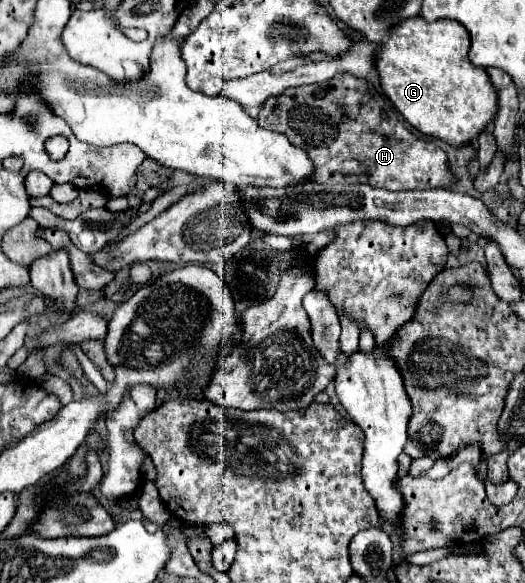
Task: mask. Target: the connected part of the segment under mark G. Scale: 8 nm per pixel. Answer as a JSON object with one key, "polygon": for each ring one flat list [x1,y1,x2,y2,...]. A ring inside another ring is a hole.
{"polygon":[[421,16,407,18,389,30,385,44,379,44,375,52,375,68,381,78,381,88,403,114,403,118,415,126,421,134,439,138,451,146,461,146,475,138,497,114,497,92,491,86,487,72,471,66,469,58,469,38,467,28,455,20,425,22]]}

